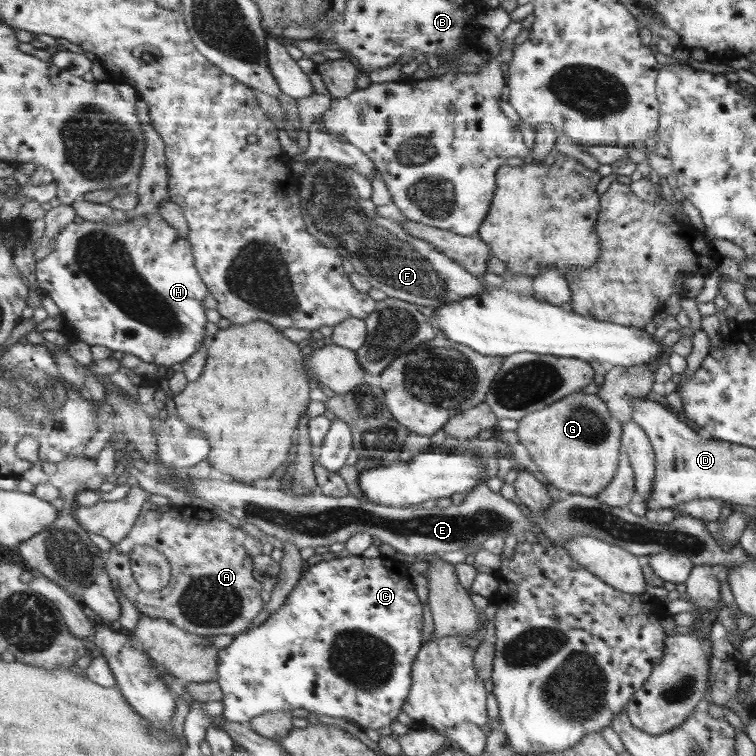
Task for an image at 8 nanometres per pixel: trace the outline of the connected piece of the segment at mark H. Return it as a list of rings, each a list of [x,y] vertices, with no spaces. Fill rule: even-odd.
[[[148,213],[148,215],[134,217],[134,219],[128,219],[126,222],[114,224],[86,220],[82,223],[73,222],[60,232],[60,236],[56,236],[54,243],[56,245],[54,252],[45,259],[38,261],[36,267],[41,288],[56,300],[62,310],[65,321],[65,330],[63,332],[66,332],[70,338],[73,340],[80,338],[80,340],[91,346],[106,346],[112,351],[120,350],[125,354],[139,356],[144,362],[164,366],[172,366],[178,364],[178,362],[183,363],[189,360],[195,352],[199,351],[198,348],[202,346],[207,338],[205,326],[208,324],[208,320],[206,320],[204,298],[208,296],[209,288],[204,286],[204,281],[200,278],[197,268],[194,266],[195,260],[192,256],[190,243],[180,235],[179,229],[175,225],[168,224],[168,221],[165,221],[159,213]]]

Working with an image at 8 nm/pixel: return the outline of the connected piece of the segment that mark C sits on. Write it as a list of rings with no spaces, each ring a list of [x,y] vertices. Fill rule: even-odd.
[[[351,555],[347,558],[335,558],[328,561],[320,561],[314,566],[310,566],[307,572],[302,572],[296,587],[286,598],[281,608],[274,614],[252,628],[236,635],[232,645],[226,646],[219,654],[219,679],[217,683],[223,692],[224,712],[221,714],[226,722],[244,722],[254,719],[255,716],[263,715],[264,712],[276,710],[291,711],[298,708],[308,710],[314,716],[326,714],[336,718],[345,718],[353,722],[363,730],[380,730],[384,726],[390,726],[392,720],[402,712],[402,706],[408,698],[412,684],[412,664],[416,659],[416,654],[420,651],[422,644],[422,606],[416,598],[414,584],[408,576],[409,570],[406,566],[394,562],[393,558],[388,558],[388,576],[386,576],[386,566],[384,558],[362,558],[362,555]]]

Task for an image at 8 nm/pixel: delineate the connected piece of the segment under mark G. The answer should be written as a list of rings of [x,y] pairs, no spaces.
[[[579,391],[521,418],[515,431],[518,442],[524,444],[532,462],[550,485],[560,489],[564,495],[594,497],[615,478],[618,454],[622,450],[620,430],[620,422],[606,401],[596,394]]]

